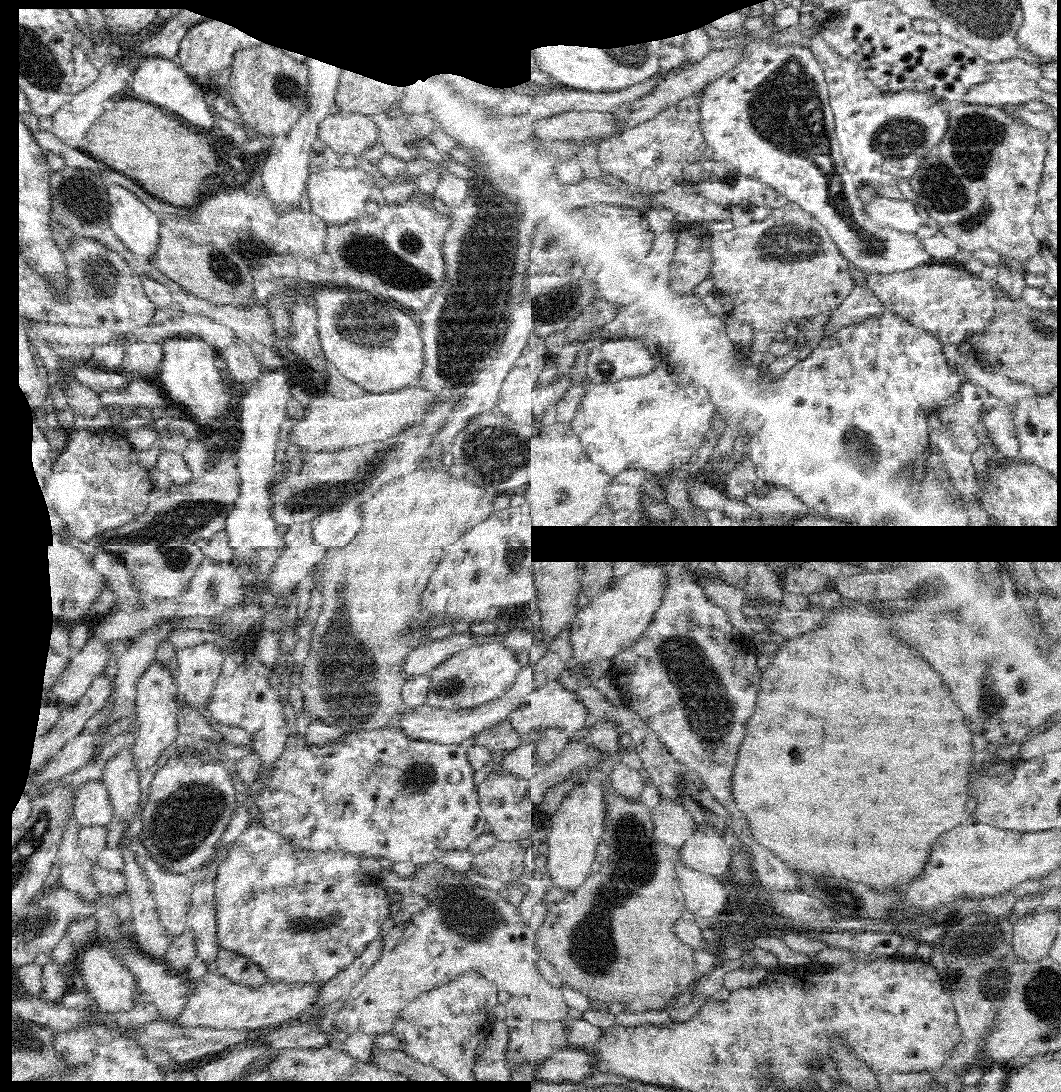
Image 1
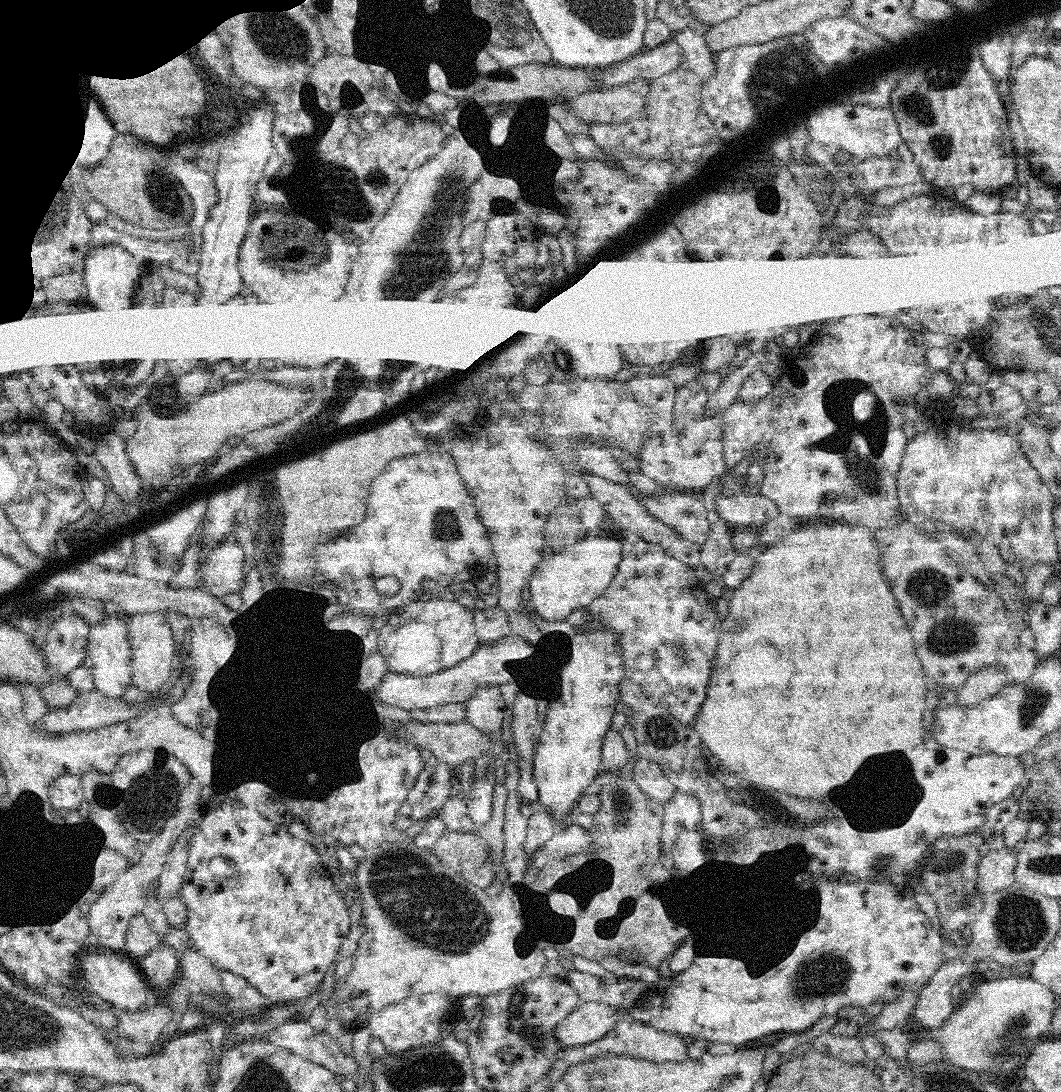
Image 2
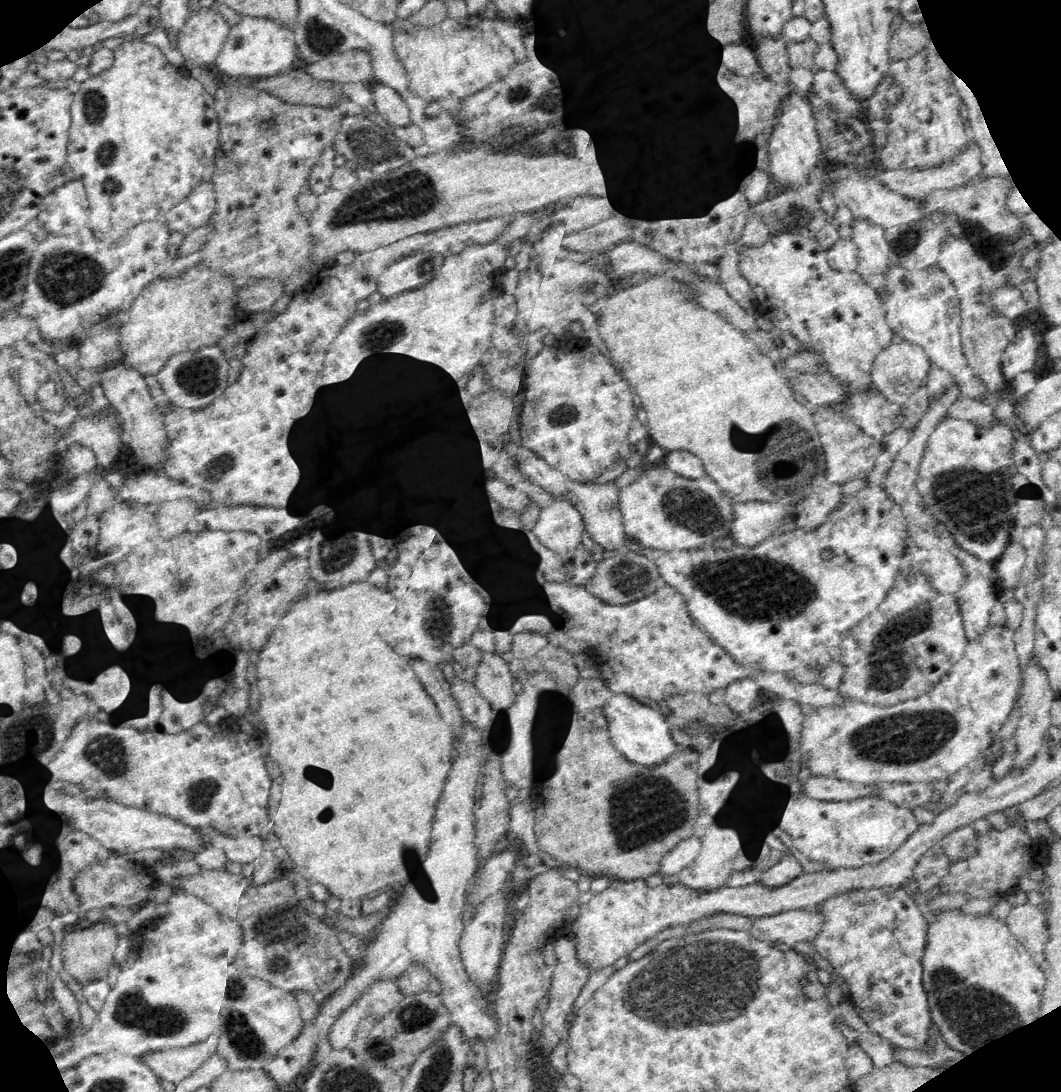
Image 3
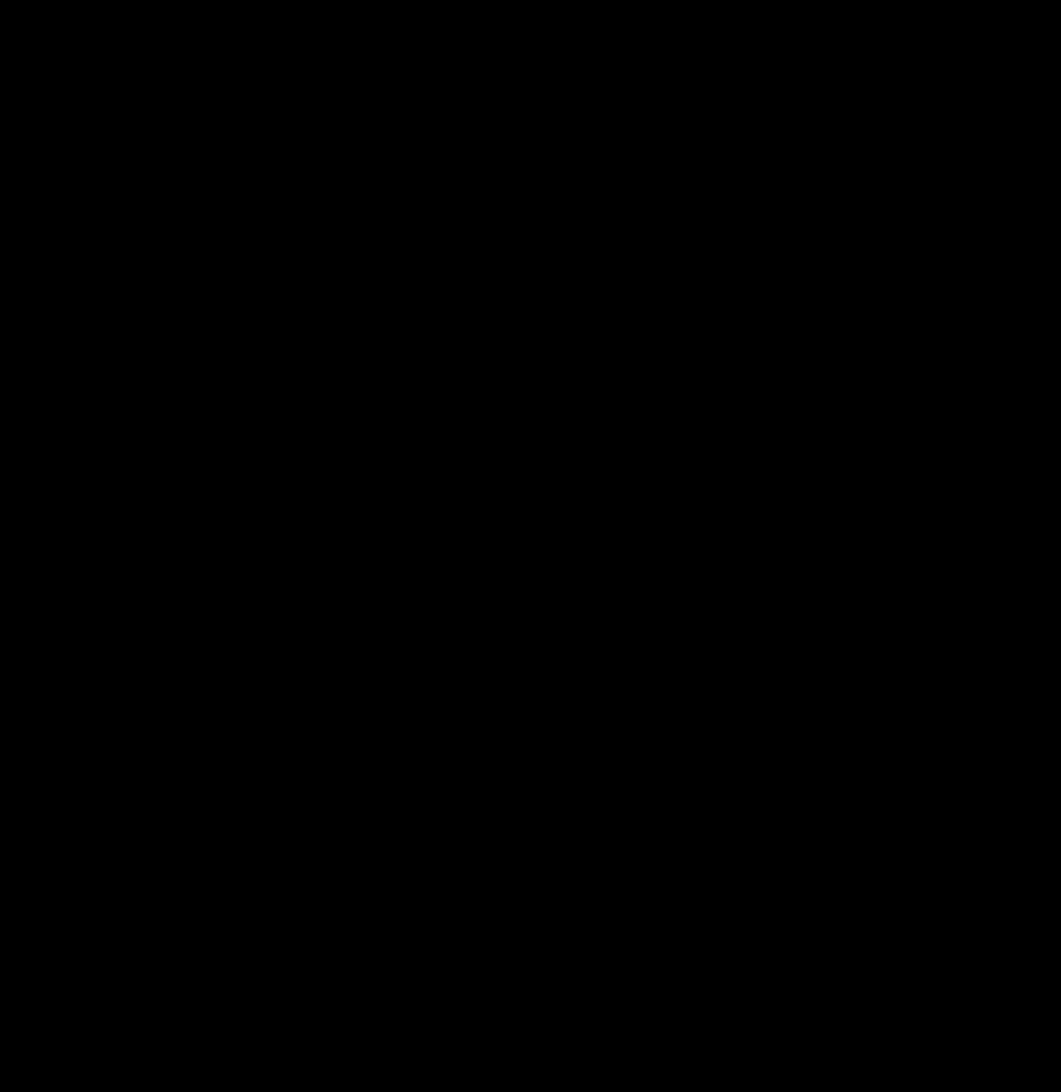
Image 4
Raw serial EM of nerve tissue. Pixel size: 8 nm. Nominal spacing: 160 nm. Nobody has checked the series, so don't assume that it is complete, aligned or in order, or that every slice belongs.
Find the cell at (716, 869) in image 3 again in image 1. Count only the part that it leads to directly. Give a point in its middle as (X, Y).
(467, 926)

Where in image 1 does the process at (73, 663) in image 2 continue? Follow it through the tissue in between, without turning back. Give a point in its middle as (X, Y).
(72, 721)

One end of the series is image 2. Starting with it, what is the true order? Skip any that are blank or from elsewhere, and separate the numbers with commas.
2, 1, 3

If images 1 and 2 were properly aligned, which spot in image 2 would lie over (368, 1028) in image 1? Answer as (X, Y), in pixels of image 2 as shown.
(336, 1036)

